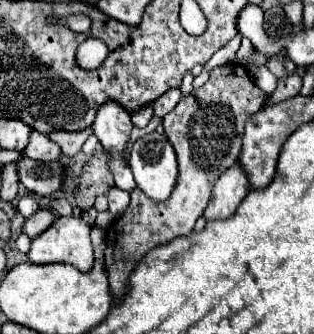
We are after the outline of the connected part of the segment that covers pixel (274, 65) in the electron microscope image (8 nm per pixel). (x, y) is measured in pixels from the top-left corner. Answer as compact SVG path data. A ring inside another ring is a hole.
M283 48L277 55L271 57L267 62L268 69L277 77L282 79L287 77L288 74L284 67L284 57L287 54L287 50Z

